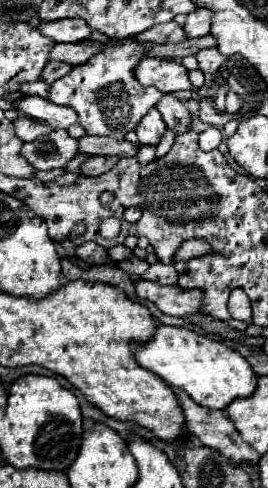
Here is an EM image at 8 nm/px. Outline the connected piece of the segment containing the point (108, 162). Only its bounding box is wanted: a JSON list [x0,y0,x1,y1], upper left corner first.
[81,156,117,176]

